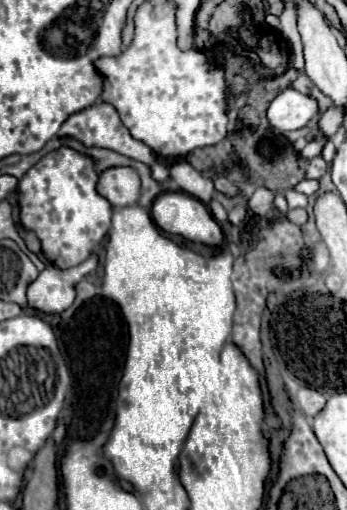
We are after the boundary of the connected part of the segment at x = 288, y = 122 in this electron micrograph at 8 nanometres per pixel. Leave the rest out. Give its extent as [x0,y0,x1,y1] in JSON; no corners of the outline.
[267,87,319,131]

